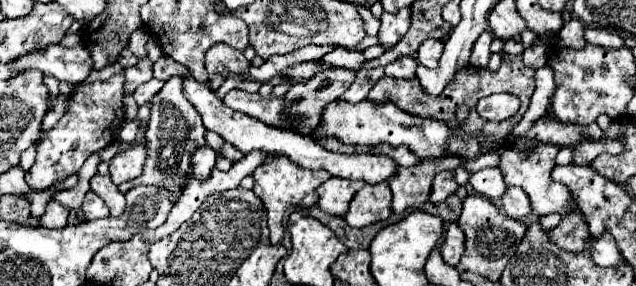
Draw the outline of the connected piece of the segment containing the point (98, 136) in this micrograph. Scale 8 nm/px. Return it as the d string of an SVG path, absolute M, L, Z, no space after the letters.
M121 72L103 82L97 80L91 84L77 86L69 94L69 108L67 108L65 116L49 132L43 134L41 142L37 144L37 160L35 160L33 168L25 174L25 180L31 186L31 190L35 190L35 192L47 190L53 184L63 182L67 176L77 174L79 168L83 166L83 162L91 154L103 150L105 146L109 146L111 142L117 140L119 128L125 122L123 84L125 84L125 76Z

